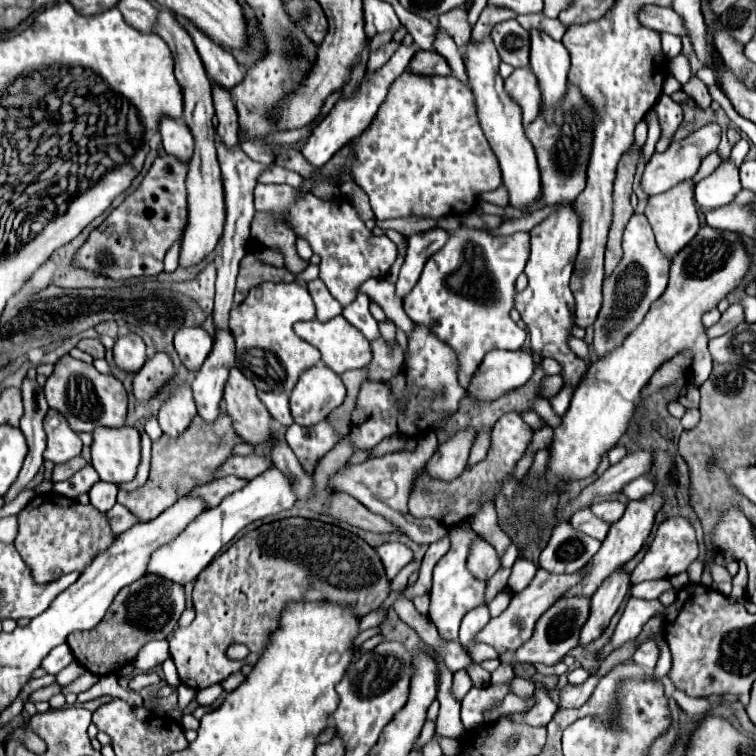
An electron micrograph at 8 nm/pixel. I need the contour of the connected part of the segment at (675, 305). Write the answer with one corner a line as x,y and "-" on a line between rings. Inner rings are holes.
708,225
700,227
700,231
696,233
696,239
692,239
692,243
688,243
688,247
684,247
684,251
676,253
676,259
670,265
670,281
668,281
668,287
662,293
662,297
652,303
644,321
636,327
636,331
620,347
616,347
606,359
590,365
586,377
582,379
582,383
574,391
570,407
562,417
562,427
554,429
554,439
552,439
550,449
548,449
550,451
550,463
546,469
548,493
554,493
554,489
558,487
558,479
564,479
568,483
574,479
580,481
580,479
584,479
596,471
604,451
610,451
614,447
614,443
628,429
636,401
640,397
640,389
648,383
652,373
664,361
668,361
672,355
690,347
694,351
690,383
700,387
710,377
712,363
710,363
710,353
706,347
708,337
706,337
706,327
702,323
702,315
704,315
704,311
714,309
720,303
720,299
728,297
742,283
742,279
750,273
750,265
752,265
750,253
748,253
748,249
746,249
746,245
738,233
720,231
720,229
714,229

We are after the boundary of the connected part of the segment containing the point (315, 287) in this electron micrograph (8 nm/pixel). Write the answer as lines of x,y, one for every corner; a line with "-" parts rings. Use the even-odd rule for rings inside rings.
314,279
308,283
308,291
314,299
316,305
316,319
318,321
330,321
332,317
342,313
342,305
330,295
328,287
324,285
322,279

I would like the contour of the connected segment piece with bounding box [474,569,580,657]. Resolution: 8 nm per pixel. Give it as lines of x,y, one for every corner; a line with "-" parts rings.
538,569
536,577
532,579
532,583
516,593
510,601
510,605
506,607
506,611
502,611
502,615
498,615
496,619
490,619
490,623
476,635
474,645
476,643
488,643
490,647
494,647
498,651
498,657
502,657
506,651
516,651
518,647
522,647
534,631
534,621
556,601
564,595
564,591
568,587
572,587
572,583
576,583
576,579
580,579
580,573
574,571
572,575
552,575
544,569

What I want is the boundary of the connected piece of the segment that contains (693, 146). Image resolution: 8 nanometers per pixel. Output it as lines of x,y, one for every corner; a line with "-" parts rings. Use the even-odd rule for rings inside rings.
708,123
704,127
700,127
698,131
694,131
692,135
688,135
686,139
682,141
674,141
664,153
654,153
652,159
646,163
646,169
642,173
642,181
640,181
640,187
642,191
652,197
652,195
658,195
658,193
664,193
668,191
670,187
678,185
680,181
684,179
690,179
696,175
698,167
700,167
700,161
716,151
720,145
720,127
716,123

